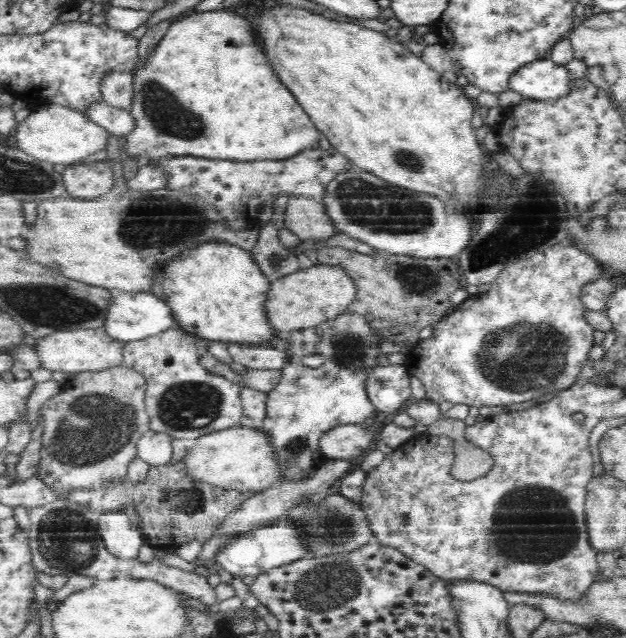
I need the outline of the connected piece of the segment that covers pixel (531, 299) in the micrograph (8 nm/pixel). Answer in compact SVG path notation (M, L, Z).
M575 242L546 247L544 252L538 252L534 256L524 260L508 264L506 268L491 283L491 289L469 296L460 303L450 314L443 316L432 325L432 335L428 339L420 339L406 354L405 368L410 377L416 377L426 388L426 400L438 403L448 401L450 403L463 404L468 407L482 406L508 406L516 403L528 402L544 394L550 394L571 388L576 384L578 376L585 365L590 361L590 350L594 348L594 325L588 321L588 312L591 310L584 301L584 288L588 284L594 284L596 280L610 278L610 274L604 270L604 265L598 262L588 251L578 247Z

